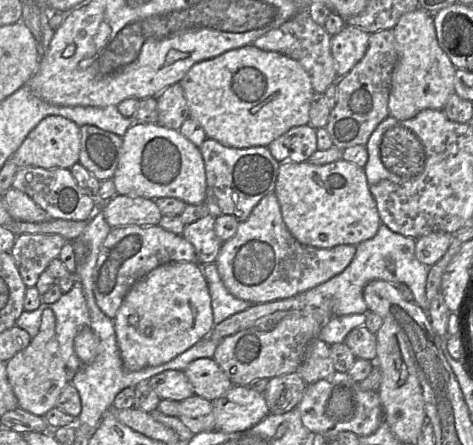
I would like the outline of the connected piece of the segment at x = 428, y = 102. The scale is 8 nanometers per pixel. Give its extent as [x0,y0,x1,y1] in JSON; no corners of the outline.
[389,8,456,120]

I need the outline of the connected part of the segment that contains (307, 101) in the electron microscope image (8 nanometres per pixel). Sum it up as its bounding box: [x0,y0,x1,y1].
[179,44,315,149]

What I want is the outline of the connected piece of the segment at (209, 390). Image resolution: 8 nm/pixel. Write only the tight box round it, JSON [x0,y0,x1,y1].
[184,358,234,401]

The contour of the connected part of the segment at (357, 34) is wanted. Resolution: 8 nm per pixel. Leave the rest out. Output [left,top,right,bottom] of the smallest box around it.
[331,25,370,79]

